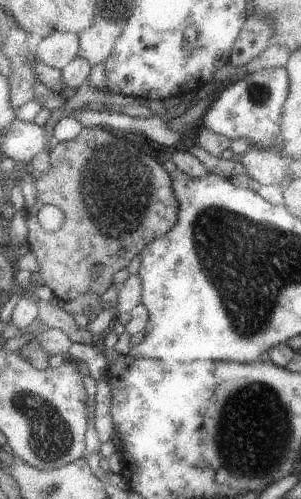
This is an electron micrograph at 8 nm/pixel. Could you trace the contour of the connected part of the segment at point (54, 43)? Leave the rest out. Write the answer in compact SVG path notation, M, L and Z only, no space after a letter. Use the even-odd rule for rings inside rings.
M57 32L57 36L47 36L39 44L37 59L49 67L63 70L79 55L79 36L73 32Z

